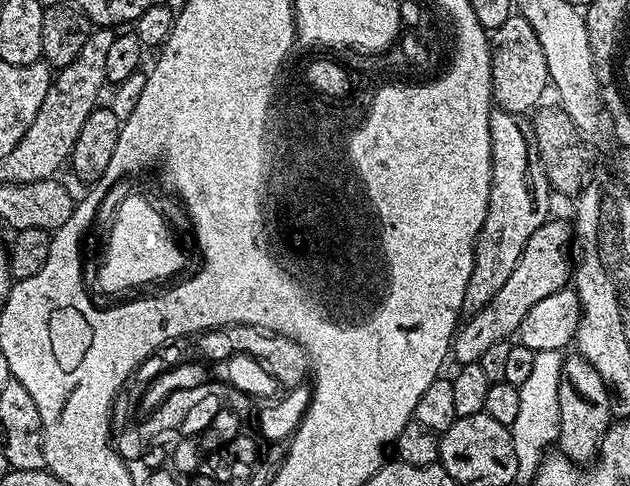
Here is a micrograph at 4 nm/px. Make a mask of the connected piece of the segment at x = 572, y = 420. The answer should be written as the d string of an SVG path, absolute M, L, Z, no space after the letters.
M565 355L558 386L559 451L578 465L587 466L593 463L600 455L600 443L606 430L614 423L612 408L614 412L613 397L598 370L594 370L594 366L590 366L588 359L582 355Z

